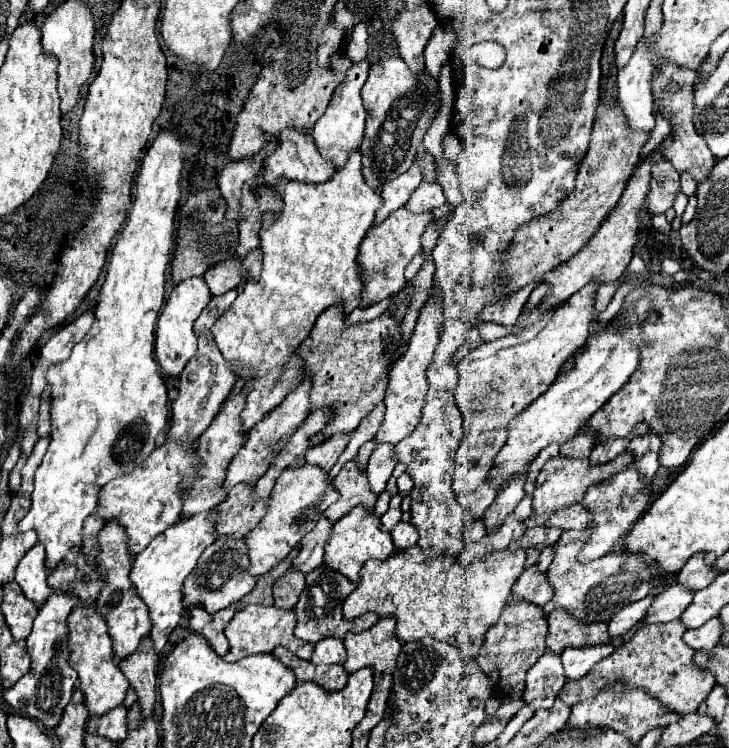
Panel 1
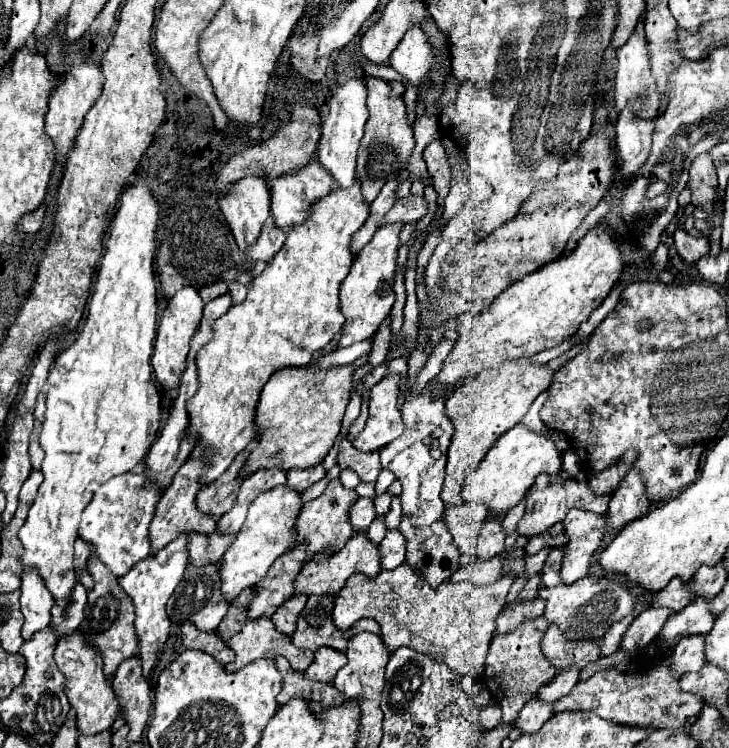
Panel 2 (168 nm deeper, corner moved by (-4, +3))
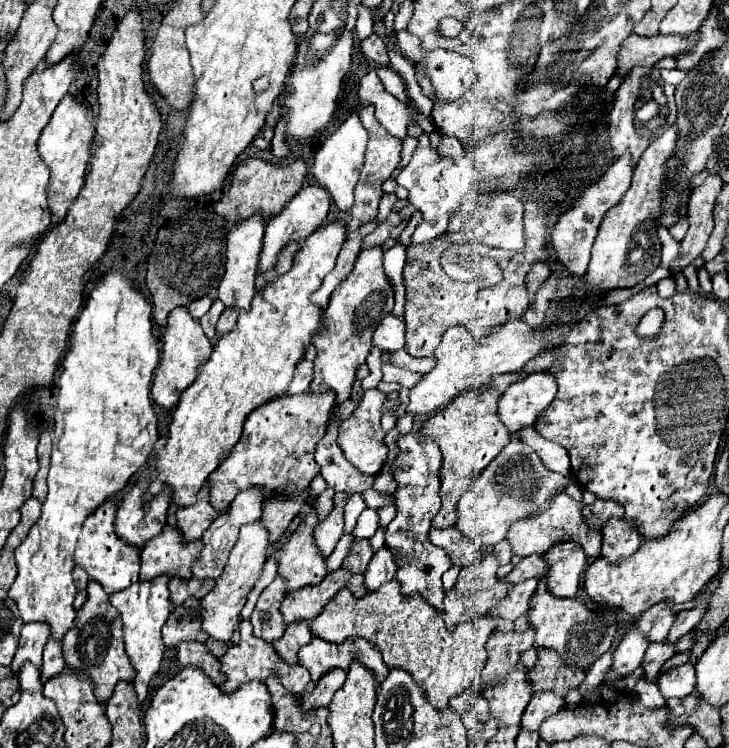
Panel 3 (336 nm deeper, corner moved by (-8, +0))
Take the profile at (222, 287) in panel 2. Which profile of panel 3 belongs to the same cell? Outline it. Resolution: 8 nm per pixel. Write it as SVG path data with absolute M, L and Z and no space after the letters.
M201 297L201 299L193 301L187 309L189 309L189 315L193 319L199 319L199 317L203 317L209 311L209 305L211 305L211 299L209 297Z

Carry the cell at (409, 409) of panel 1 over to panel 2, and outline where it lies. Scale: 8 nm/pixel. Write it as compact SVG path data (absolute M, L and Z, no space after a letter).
M399 374L385 376L379 384L371 388L369 420L365 430L355 438L353 446L361 452L375 452L399 438L405 430L401 420L401 410L397 408L399 398Z

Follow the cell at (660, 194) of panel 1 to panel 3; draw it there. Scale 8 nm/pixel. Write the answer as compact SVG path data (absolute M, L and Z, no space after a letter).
M669 127L657 141L653 141L647 151L643 153L629 191L623 199L607 213L597 241L593 245L591 263L585 275L585 285L595 293L605 293L611 289L631 289L645 281L657 265L661 263L661 241L655 233L659 225L659 209L661 209L661 195L657 189L661 187L661 177L665 177L665 161L671 157L677 141L675 127Z

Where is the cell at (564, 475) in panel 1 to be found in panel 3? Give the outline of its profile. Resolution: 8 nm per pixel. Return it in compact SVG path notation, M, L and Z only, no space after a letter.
M559 493L557 497L553 497L549 509L541 513L541 517L531 517L529 521L517 521L517 525L511 525L507 541L513 549L513 555L519 557L543 555L561 541L571 541L575 545L581 545L589 559L597 559L601 555L601 533L599 531L593 533L593 529L589 529L589 525L581 521L581 505L575 503L567 493Z

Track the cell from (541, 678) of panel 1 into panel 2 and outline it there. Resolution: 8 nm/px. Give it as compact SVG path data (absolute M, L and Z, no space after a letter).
M533 698L519 712L515 726L521 728L523 732L537 732L551 718L551 714L553 714L551 702L543 702L539 698Z

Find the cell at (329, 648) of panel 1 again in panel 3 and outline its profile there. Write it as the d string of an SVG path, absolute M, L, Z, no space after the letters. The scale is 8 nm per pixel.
M335 669L333 673L325 673L325 677L321 677L321 681L315 685L315 689L311 693L305 693L303 707L305 709L327 707L335 695L335 691L345 683L345 677L347 677L347 673L341 673L339 669Z

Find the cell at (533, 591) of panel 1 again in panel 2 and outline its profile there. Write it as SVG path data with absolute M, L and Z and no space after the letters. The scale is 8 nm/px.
M533 596L529 600L521 600L515 598L513 602L507 602L501 610L501 614L497 616L497 632L509 632L513 630L513 626L521 624L523 618L535 618L541 616L545 610L545 602L541 600L541 596Z

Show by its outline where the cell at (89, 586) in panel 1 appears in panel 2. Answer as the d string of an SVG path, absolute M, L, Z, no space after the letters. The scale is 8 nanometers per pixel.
M77 582L71 592L69 604L65 606L55 604L51 608L51 624L57 626L59 636L79 628L79 624L85 620L85 606L87 606L87 590L81 582Z

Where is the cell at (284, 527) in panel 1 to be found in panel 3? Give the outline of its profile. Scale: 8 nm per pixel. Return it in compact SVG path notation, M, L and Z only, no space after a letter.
M255 521L253 525L245 525L239 533L239 539L235 543L235 547L231 549L225 569L219 577L219 581L215 583L215 587L201 599L201 629L215 641L223 641L229 643L229 639L233 637L233 631L237 627L237 617L247 601L247 593L251 591L251 587L255 585L255 581L261 575L263 563L265 563L265 551L271 543L267 541L267 533L261 527L259 521Z

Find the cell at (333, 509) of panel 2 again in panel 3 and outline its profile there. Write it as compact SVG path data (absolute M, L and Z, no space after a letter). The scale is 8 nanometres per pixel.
M311 513L275 555L279 565L277 573L287 581L287 593L307 585L317 585L325 579L325 557L319 553L311 537L317 523L319 519Z

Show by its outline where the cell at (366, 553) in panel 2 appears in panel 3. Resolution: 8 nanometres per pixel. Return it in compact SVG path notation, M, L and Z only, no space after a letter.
M339 569L335 573L329 573L319 585L313 585L309 589L297 589L297 593L287 593L279 607L285 625L317 617L317 613L321 613L329 599L343 587L349 589L355 597L363 597L365 587L361 585L361 577L363 575L351 575L349 571Z

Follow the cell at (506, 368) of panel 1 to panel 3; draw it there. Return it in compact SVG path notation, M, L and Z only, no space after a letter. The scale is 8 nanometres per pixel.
M485 387L483 393L479 395L475 395L475 391L469 389L457 395L445 409L441 409L439 413L435 413L431 419L423 423L419 433L431 437L443 453L443 463L439 469L441 509L433 517L431 527L447 529L457 523L455 503L459 501L461 493L469 487L475 473L485 469L501 453L501 449L511 441L509 431L505 429L505 425L501 425L501 419L497 417L497 401L499 401L499 395L491 387Z

